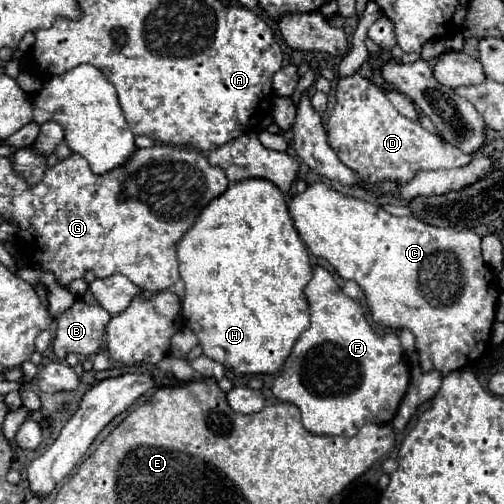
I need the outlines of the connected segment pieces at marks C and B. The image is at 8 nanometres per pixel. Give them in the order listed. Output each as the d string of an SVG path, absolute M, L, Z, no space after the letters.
M320 180L310 184L302 194L288 198L288 208L308 250L314 256L326 258L344 280L356 280L362 286L376 324L414 332L422 370L440 370L446 376L480 358L490 340L500 288L496 274L482 260L480 236L476 232L436 228L414 216L396 218L380 206L342 194Z
M76 300L56 320L54 354L58 358L66 358L70 352L78 356L94 356L102 346L110 318L112 316L102 306L90 306L84 300Z

